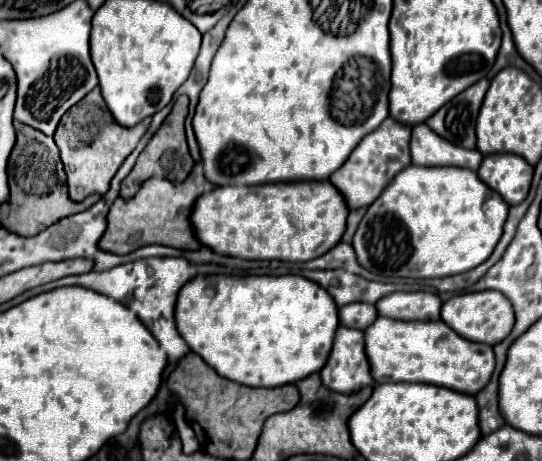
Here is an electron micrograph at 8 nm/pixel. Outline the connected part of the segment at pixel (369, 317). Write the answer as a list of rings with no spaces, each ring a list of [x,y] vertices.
[[[352,303],[352,305],[344,305],[338,309],[340,325],[360,329],[360,331],[364,331],[376,319],[376,315],[378,315],[376,307],[368,303]]]

